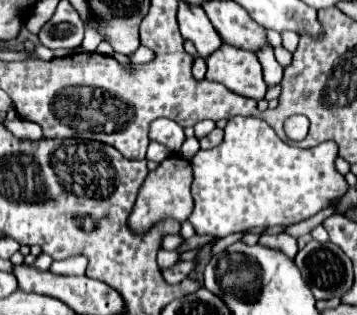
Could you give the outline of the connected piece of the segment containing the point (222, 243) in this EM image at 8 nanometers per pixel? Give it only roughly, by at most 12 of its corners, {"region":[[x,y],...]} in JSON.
{"region":[[244,232],[218,239],[212,256],[223,253],[231,244],[241,240]]}

